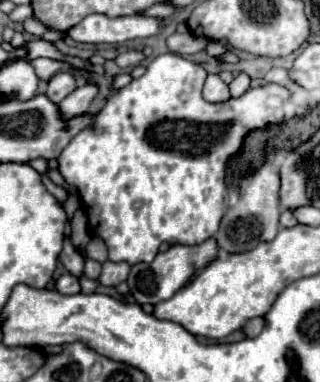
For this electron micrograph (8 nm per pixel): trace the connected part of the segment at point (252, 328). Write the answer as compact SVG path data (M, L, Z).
M262 317L250 319L250 321L242 327L242 331L244 331L244 335L246 335L246 337L256 337L262 329L264 329L264 319L262 319Z

